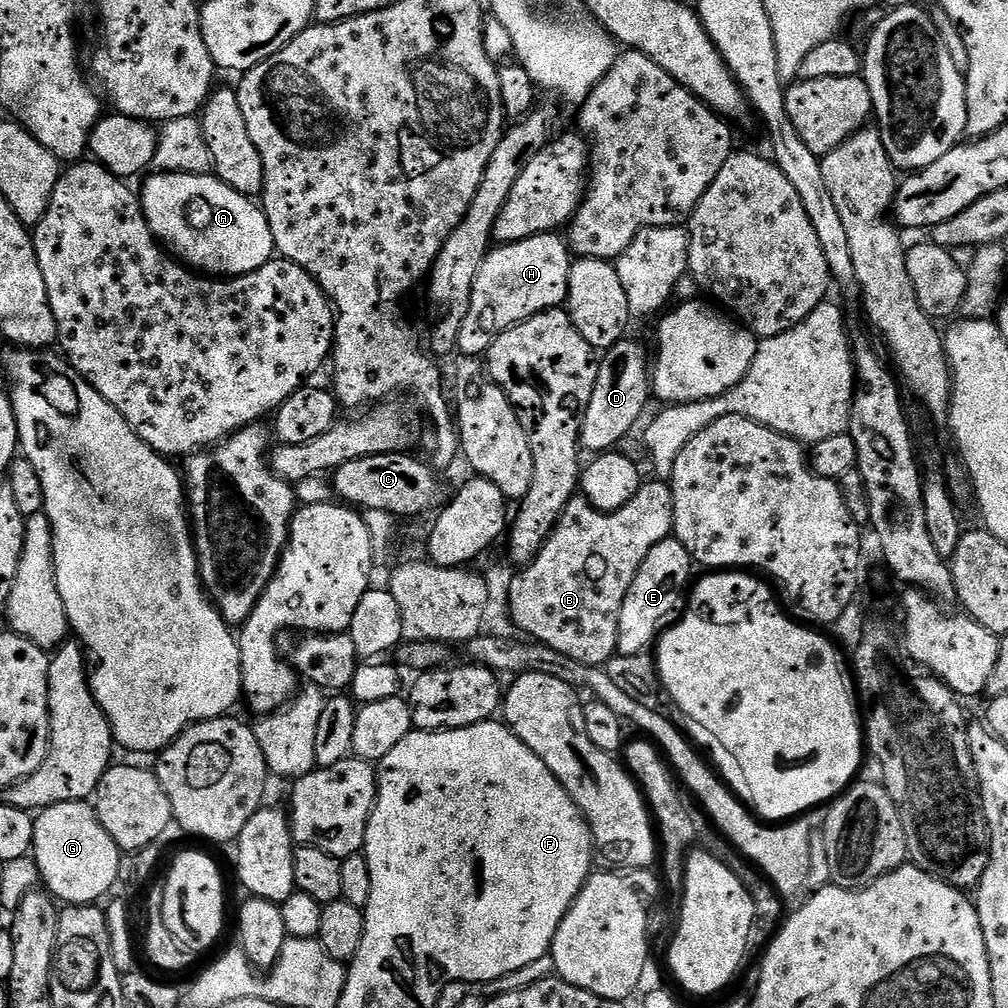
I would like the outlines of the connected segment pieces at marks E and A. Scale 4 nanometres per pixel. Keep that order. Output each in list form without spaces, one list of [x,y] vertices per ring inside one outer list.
[[[675,538],[662,541],[658,546],[654,546],[654,550],[650,550],[650,554],[646,554],[634,582],[630,582],[630,590],[620,611],[619,655],[645,655],[659,641],[661,632],[672,627],[677,619],[684,615],[686,593],[693,579],[692,568],[694,569],[694,561],[691,554],[686,550],[686,546],[682,546],[682,542]]]
[[[156,172],[145,182],[144,192],[139,193],[139,198],[140,205],[144,207],[146,222],[157,241],[175,259],[197,273],[211,274],[216,278],[245,276],[267,264],[276,252],[276,243],[270,234],[263,207],[255,199],[226,186],[226,182],[222,182],[215,174],[195,176],[181,172]]]

